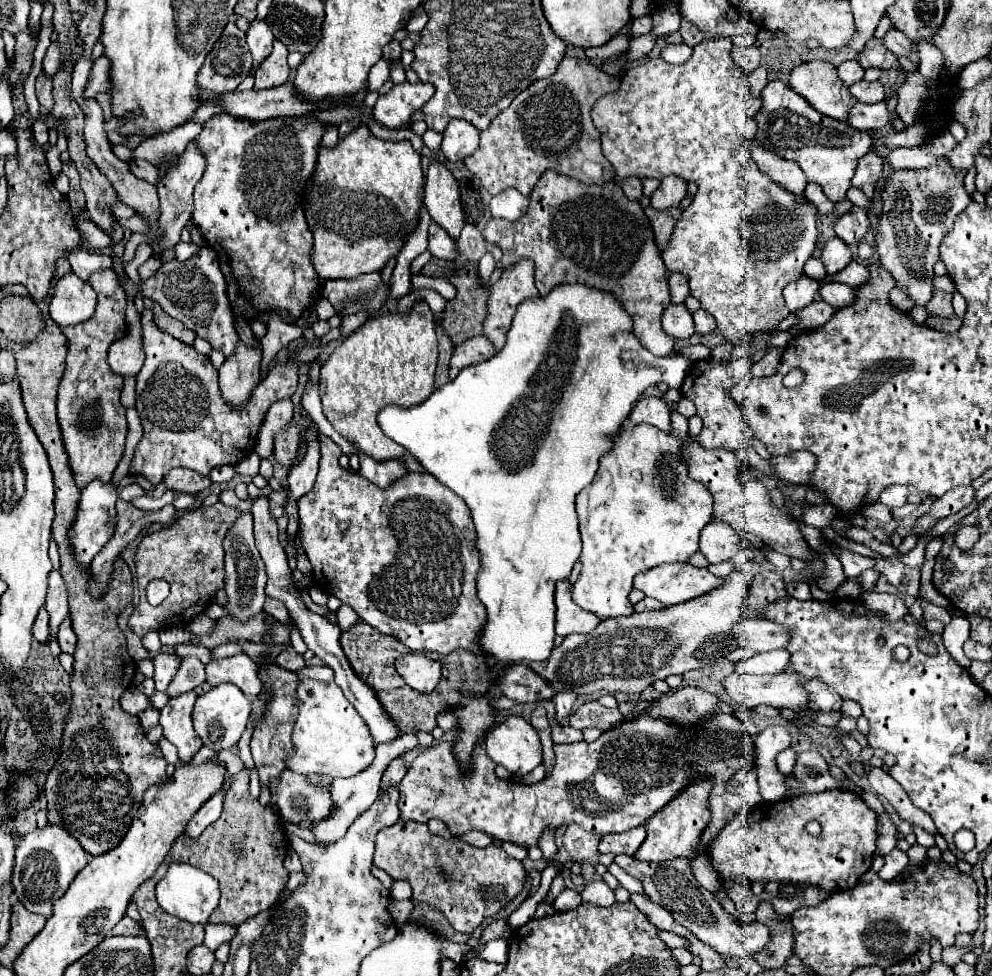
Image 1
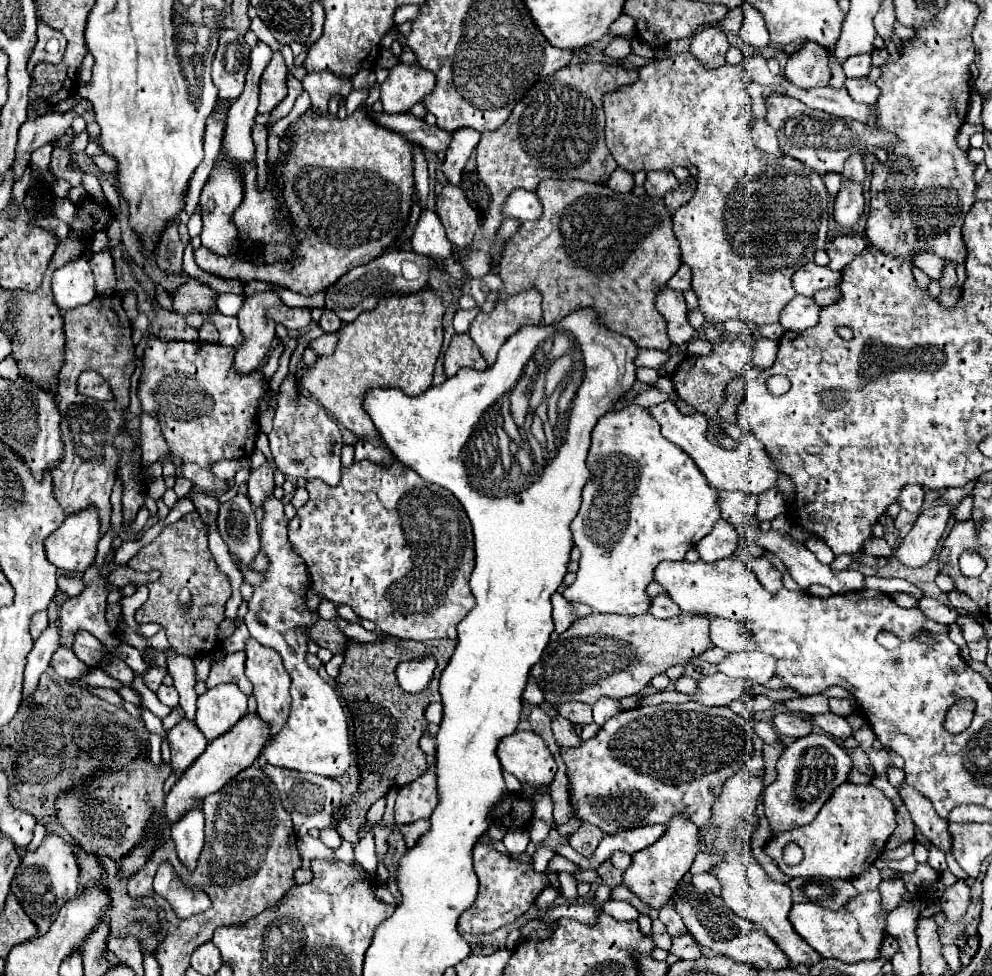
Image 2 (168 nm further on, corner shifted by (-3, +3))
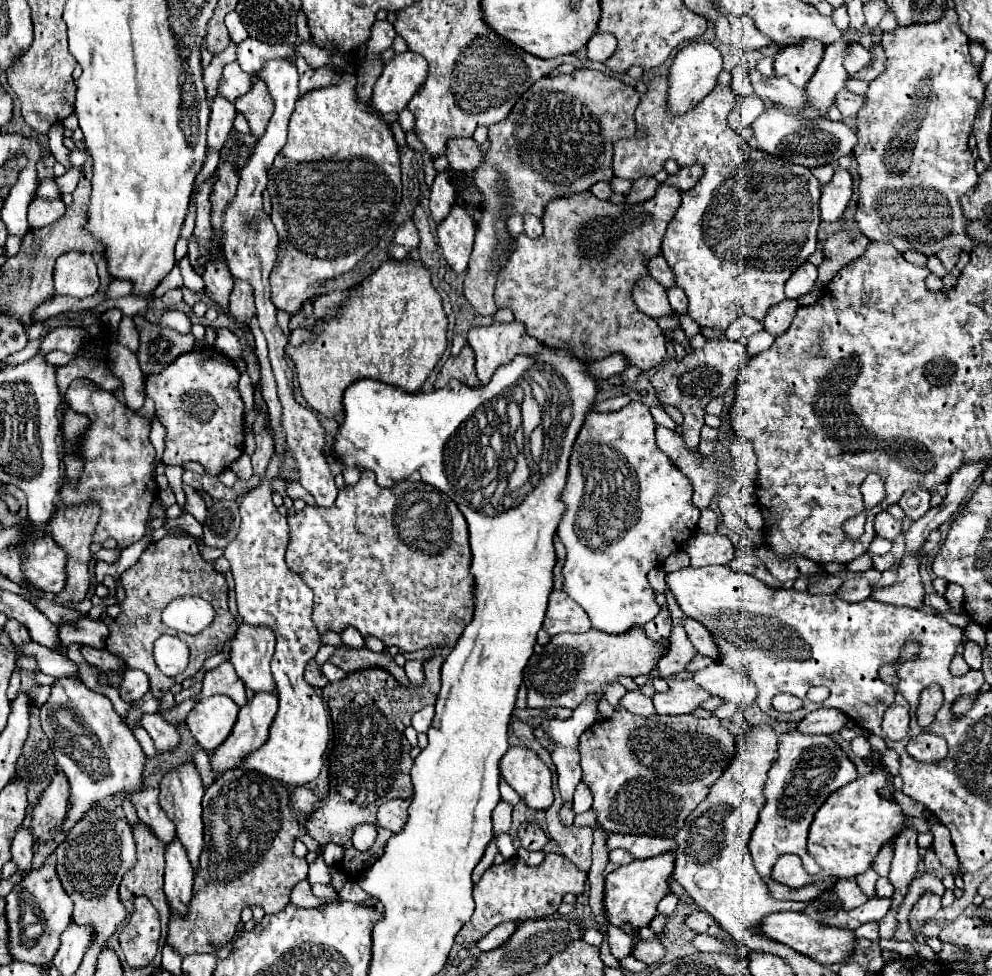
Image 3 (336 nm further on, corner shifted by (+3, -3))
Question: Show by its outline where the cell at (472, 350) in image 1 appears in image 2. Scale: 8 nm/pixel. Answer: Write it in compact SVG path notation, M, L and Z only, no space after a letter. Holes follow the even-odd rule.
M468 333L454 335L450 341L450 347L444 355L444 371L448 377L456 375L462 367L472 367L472 369L488 367L480 349L476 347L476 343L472 341L472 337Z

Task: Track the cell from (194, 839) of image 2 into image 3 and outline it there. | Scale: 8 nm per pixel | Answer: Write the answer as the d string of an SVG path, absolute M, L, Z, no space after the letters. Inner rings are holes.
M174 839L166 847L166 873L164 873L164 893L172 911L180 917L188 915L188 903L192 899L192 881L194 873L186 853L182 851L182 843Z

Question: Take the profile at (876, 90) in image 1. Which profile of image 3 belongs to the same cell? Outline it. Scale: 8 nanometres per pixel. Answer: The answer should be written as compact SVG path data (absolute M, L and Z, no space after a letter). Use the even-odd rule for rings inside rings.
M846 89L838 91L836 101L834 101L834 105L840 109L840 113L844 117L856 117L856 113L862 109L862 103L864 103L862 95L854 95L854 93L846 91Z

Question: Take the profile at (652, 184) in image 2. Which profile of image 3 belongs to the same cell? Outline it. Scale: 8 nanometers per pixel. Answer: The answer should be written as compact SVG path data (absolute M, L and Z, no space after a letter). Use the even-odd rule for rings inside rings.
M642 177L642 179L634 181L630 193L626 195L626 203L644 203L644 201L652 199L658 185L660 183L654 177Z

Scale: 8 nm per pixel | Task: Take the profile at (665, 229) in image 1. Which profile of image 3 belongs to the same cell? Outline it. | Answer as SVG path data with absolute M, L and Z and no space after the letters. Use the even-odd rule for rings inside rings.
M688 165L688 167L680 167L674 175L670 175L666 181L674 187L678 187L680 191L688 191L696 185L696 181L702 175L702 167L700 165Z

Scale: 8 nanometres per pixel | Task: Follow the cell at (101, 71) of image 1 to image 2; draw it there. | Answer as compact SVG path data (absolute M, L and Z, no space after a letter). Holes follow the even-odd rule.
M80 99L78 105L74 105L70 111L66 113L56 113L50 111L38 119L28 119L22 127L20 127L20 139L18 139L18 147L16 147L16 161L14 161L14 173L16 179L22 177L24 169L28 167L30 161L30 153L46 143L56 141L58 137L62 137L70 127L72 121L76 117L82 117L84 111L92 109L92 103L88 99Z

